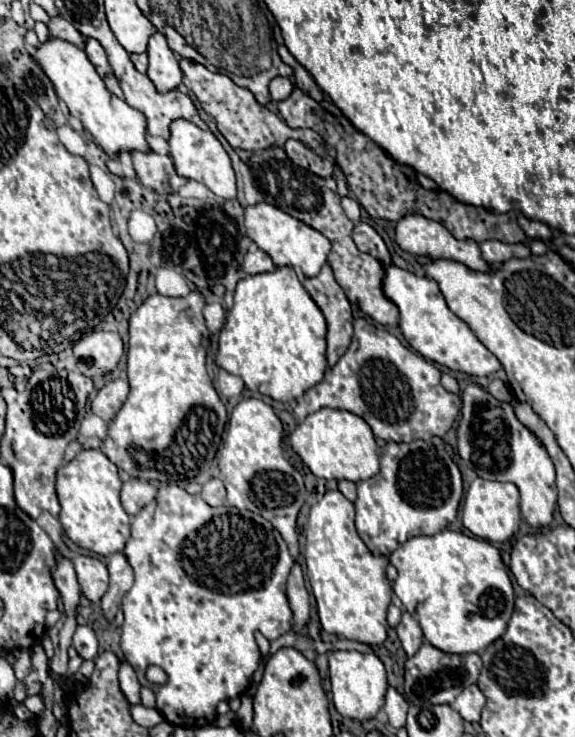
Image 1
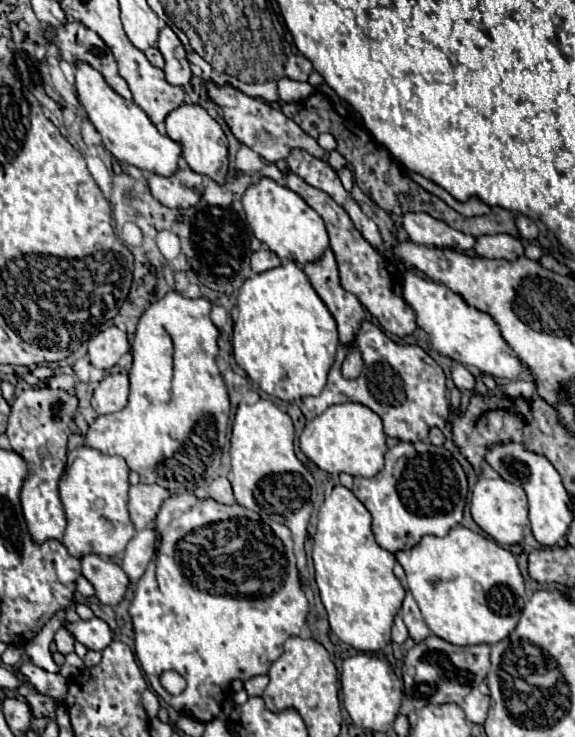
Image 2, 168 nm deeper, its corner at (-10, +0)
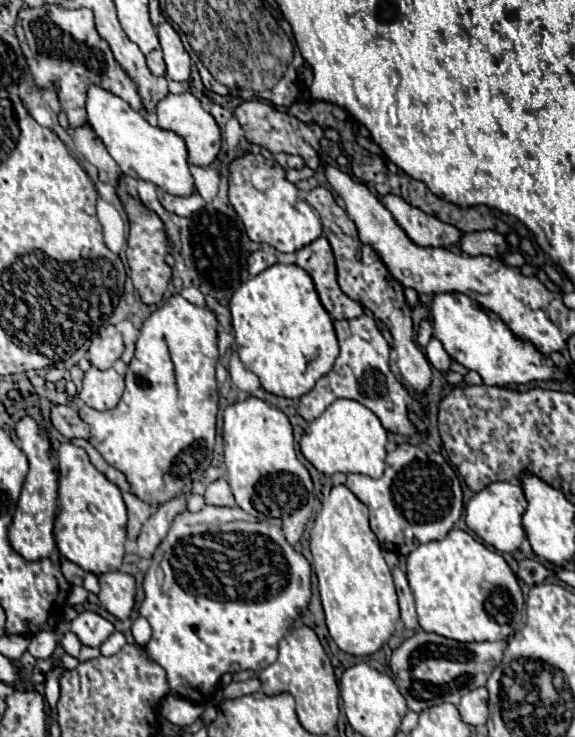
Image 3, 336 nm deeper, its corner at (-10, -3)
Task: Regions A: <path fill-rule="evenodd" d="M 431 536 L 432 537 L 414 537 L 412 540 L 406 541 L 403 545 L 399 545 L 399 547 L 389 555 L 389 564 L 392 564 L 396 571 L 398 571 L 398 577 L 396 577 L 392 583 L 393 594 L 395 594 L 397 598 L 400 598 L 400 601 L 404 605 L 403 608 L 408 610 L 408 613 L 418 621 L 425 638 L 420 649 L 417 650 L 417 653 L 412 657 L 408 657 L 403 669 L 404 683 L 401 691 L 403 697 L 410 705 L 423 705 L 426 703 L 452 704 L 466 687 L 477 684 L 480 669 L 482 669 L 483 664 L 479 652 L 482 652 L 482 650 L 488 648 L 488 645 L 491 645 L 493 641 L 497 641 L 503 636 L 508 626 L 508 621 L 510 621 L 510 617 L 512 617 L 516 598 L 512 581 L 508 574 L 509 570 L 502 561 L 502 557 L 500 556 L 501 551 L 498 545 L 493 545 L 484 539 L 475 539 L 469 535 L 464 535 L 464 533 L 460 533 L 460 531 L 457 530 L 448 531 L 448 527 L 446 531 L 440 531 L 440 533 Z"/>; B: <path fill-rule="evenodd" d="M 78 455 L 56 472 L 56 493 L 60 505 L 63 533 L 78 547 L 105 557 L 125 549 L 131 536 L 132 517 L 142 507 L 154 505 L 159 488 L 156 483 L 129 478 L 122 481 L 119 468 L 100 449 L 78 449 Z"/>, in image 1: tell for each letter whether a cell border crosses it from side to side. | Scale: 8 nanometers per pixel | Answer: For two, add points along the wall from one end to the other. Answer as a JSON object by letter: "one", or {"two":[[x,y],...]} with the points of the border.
{"A":{"two":[[424,640],[445,652],[478,653]]},"B":{"two":[[124,481],[120,487],[119,501],[123,509],[131,517]]}}

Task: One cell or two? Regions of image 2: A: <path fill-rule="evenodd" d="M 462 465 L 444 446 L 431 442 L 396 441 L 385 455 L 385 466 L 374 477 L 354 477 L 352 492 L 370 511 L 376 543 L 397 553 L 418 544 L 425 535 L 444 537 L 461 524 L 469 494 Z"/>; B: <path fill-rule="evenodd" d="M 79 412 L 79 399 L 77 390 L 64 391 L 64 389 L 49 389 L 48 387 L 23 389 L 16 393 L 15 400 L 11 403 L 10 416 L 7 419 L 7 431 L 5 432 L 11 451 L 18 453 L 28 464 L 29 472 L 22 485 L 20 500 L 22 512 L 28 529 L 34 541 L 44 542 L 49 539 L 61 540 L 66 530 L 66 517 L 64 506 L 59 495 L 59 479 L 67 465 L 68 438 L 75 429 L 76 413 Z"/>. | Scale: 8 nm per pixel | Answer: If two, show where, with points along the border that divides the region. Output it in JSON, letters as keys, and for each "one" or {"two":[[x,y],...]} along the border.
{"A":"one","B":"one"}

